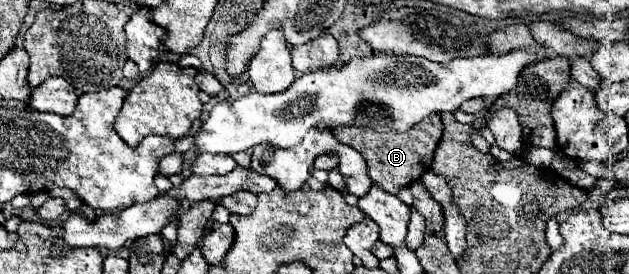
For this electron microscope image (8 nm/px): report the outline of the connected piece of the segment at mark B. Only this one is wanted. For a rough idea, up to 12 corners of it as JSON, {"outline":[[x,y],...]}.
{"outline":[[438,114],[404,134],[384,124],[338,126],[370,178],[398,196],[430,170],[442,136]]}

